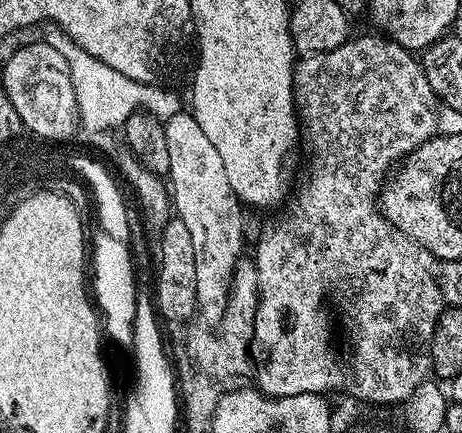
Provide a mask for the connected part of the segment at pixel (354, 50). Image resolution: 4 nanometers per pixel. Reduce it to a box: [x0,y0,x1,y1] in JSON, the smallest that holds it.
[250,34,446,405]

